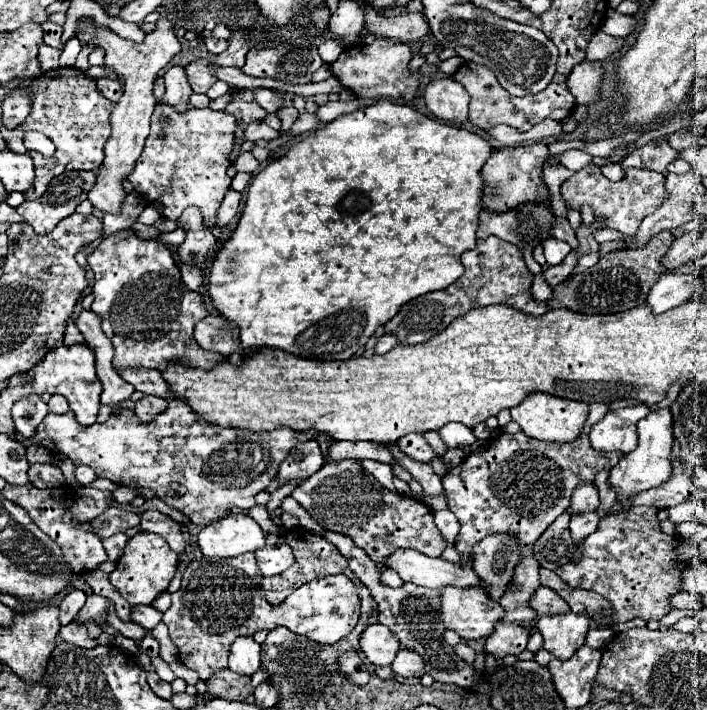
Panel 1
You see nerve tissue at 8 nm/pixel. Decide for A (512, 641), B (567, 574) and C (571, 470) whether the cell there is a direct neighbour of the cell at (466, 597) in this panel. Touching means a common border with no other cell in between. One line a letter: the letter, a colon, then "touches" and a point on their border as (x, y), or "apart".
A: touches (494, 628)
B: apart
C: touches (502, 609)

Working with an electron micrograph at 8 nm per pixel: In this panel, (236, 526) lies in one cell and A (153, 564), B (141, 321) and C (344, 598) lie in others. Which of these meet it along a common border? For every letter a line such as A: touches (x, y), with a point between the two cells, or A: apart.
A: apart
B: apart
C: touches (229, 557)

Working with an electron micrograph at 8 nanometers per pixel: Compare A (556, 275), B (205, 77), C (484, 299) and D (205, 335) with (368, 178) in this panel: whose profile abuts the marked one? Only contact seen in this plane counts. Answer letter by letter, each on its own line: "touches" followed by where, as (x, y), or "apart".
A: apart
B: apart
C: touches (437, 289)
D: touches (237, 330)

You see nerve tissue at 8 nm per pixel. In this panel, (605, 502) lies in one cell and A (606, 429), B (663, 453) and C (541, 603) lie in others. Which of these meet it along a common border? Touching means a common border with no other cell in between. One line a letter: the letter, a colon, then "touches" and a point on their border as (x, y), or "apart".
A: apart
B: touches (614, 489)
C: apart

